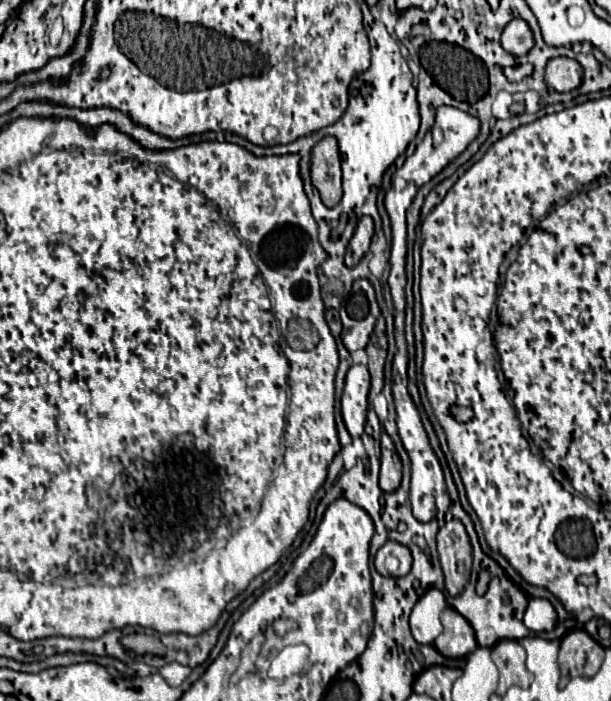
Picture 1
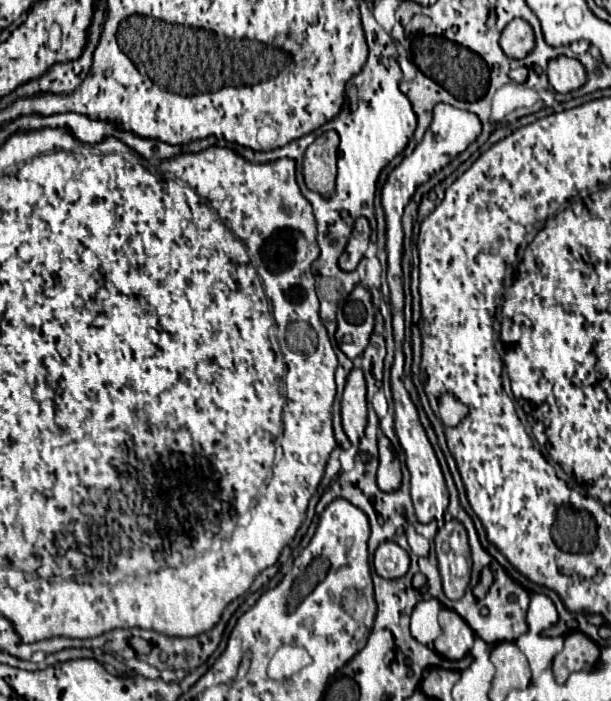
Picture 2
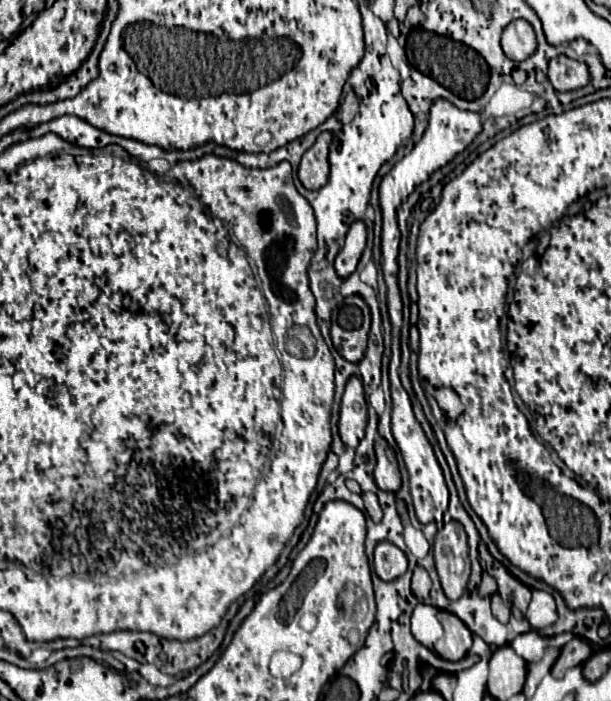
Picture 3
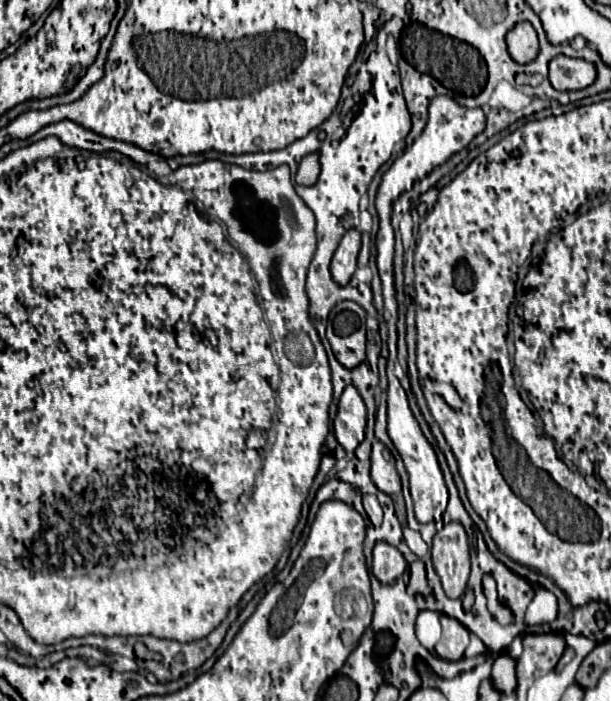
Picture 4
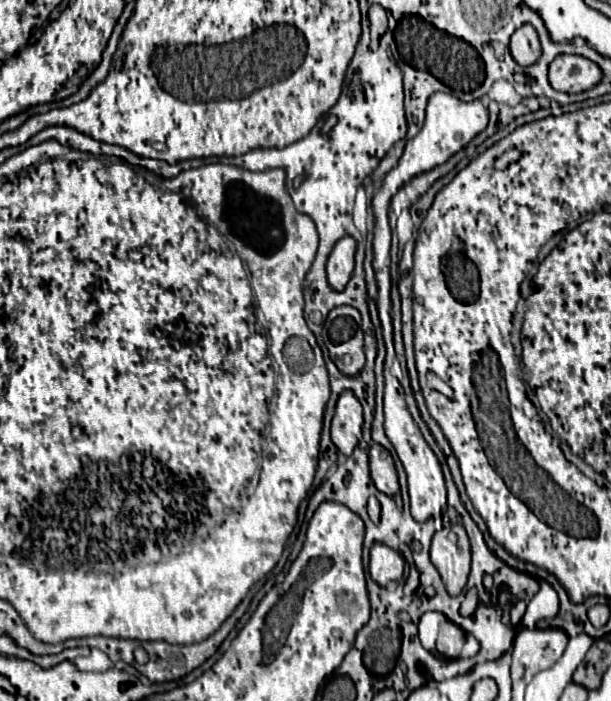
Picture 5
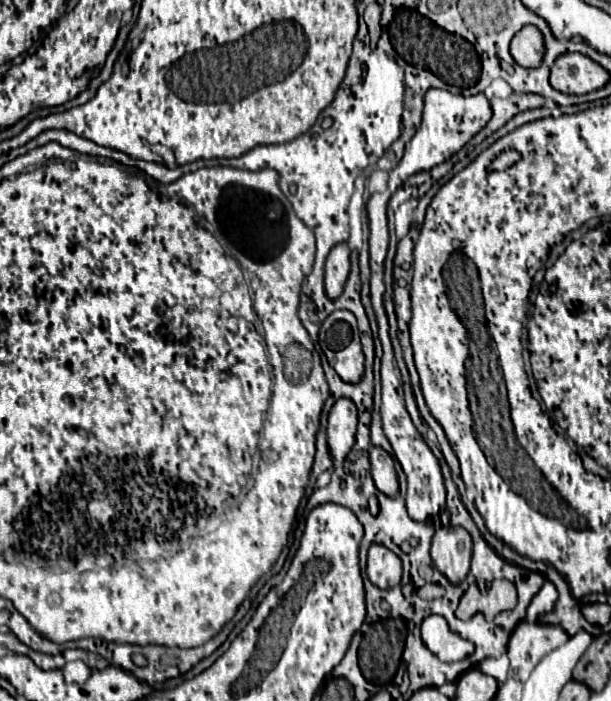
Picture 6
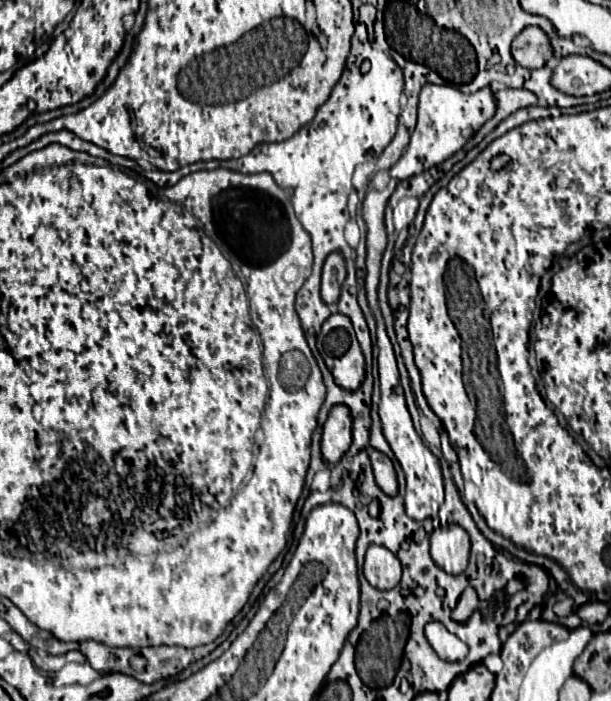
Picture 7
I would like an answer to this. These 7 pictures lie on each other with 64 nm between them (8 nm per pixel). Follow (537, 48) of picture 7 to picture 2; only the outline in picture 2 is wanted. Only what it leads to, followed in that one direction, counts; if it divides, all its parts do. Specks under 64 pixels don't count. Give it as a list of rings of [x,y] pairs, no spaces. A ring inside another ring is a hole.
[[[514,18],[502,32],[500,46],[510,58],[524,58],[534,48],[534,32],[532,26],[522,20]]]

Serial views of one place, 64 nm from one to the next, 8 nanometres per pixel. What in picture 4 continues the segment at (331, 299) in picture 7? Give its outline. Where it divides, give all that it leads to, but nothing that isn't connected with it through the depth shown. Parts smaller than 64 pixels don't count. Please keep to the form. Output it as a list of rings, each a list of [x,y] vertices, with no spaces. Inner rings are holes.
[[[350,228],[344,234],[340,246],[336,248],[334,258],[332,258],[332,264],[330,264],[332,278],[340,286],[348,284],[348,280],[352,278],[352,274],[356,270],[356,258],[358,258],[360,246],[362,246],[362,234],[360,234],[360,230],[358,228]]]

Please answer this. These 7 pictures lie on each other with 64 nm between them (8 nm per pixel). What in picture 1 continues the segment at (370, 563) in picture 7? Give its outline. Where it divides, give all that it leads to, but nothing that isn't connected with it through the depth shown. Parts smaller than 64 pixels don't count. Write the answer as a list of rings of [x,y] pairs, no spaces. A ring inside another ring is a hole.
[[[388,540],[376,554],[374,566],[382,576],[406,576],[412,566],[410,548],[396,540]]]

